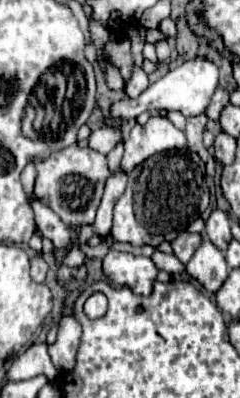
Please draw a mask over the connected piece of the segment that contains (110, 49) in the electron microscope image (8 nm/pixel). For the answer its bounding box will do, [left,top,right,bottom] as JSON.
[107,41,133,81]

